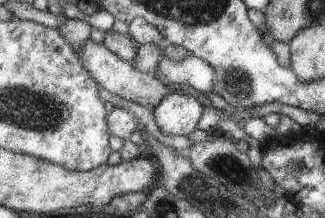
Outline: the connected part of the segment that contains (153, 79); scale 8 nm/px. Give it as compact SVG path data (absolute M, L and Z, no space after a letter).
M87 40L87 42L83 42L83 46L77 54L79 58L82 58L83 64L87 67L87 70L90 70L101 87L115 94L115 96L140 104L149 110L154 111L163 102L163 98L167 94L175 92L163 81L160 81L156 74L145 74L145 72L137 70L131 62L127 62L123 58L119 58L119 55L115 52L111 52L111 49L104 43L97 44L93 40Z

